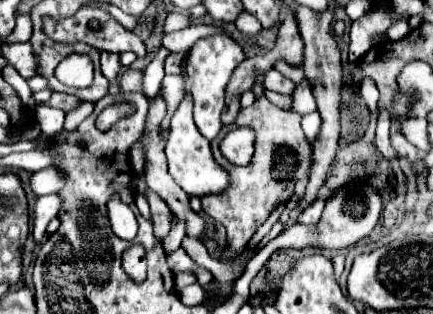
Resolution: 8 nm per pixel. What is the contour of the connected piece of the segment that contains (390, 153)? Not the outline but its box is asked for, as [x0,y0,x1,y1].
[376,111,398,159]

